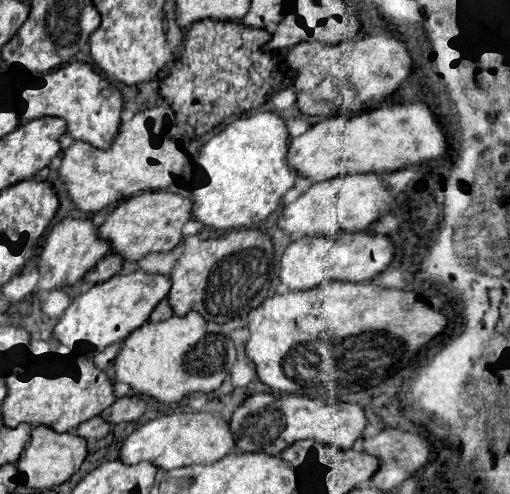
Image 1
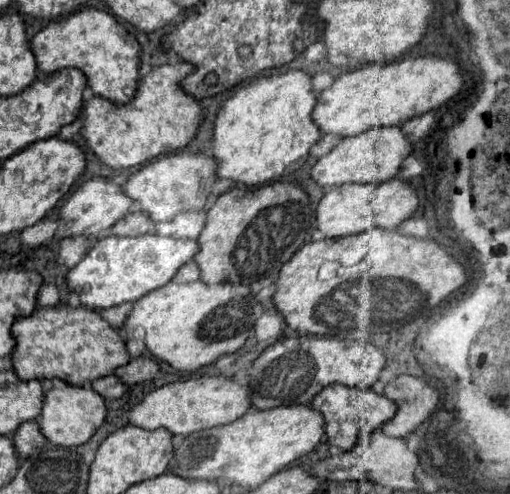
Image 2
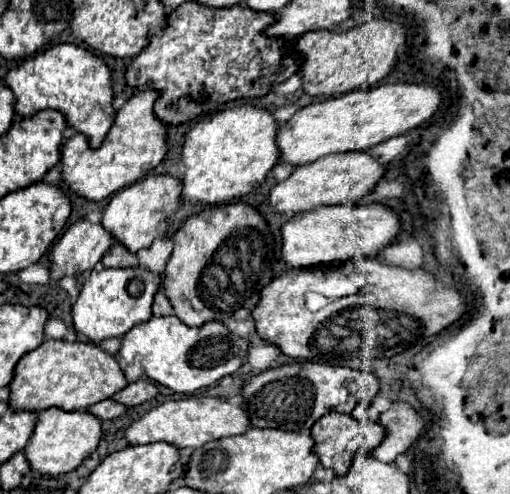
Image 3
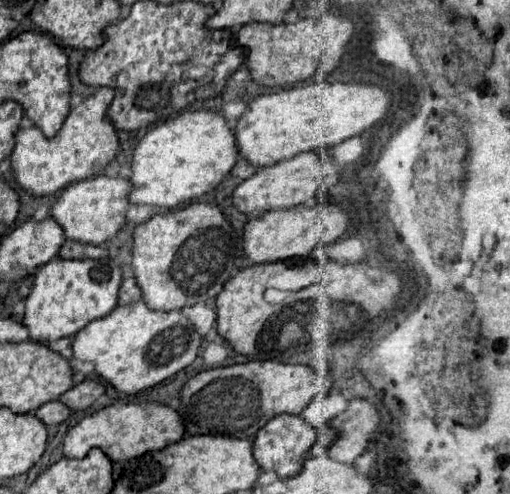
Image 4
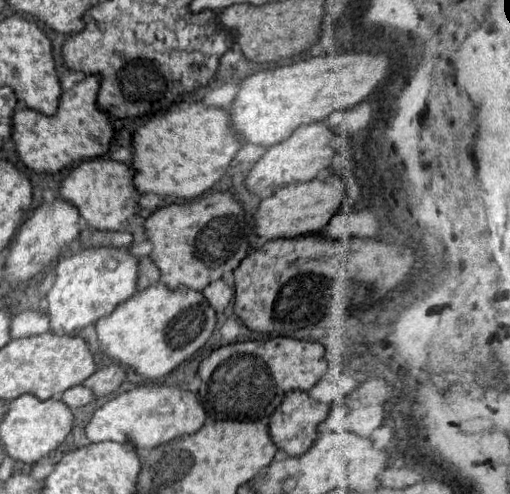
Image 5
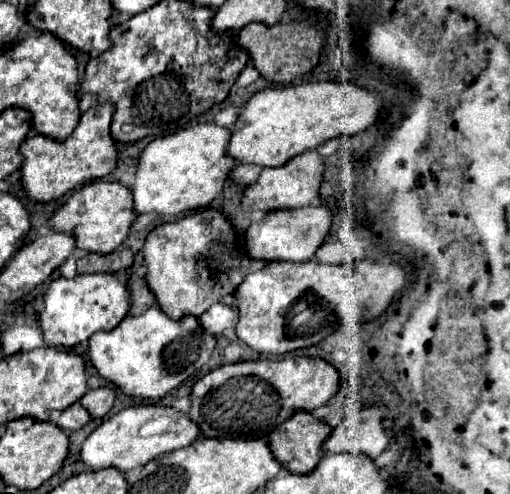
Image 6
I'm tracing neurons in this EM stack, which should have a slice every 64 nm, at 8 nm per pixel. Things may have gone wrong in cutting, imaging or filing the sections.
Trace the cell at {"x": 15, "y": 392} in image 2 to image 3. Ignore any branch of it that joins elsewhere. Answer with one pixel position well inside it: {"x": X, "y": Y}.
{"x": 0, "y": 432}

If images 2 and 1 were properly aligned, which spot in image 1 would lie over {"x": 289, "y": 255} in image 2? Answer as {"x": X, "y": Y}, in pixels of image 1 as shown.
{"x": 248, "y": 305}

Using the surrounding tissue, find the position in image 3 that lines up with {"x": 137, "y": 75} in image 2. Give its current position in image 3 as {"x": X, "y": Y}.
{"x": 120, "y": 102}

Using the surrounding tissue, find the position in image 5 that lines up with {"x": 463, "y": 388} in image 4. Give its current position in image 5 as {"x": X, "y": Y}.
{"x": 495, "y": 359}

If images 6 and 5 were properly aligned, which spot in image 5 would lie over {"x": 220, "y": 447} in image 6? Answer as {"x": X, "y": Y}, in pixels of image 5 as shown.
{"x": 217, "y": 435}

